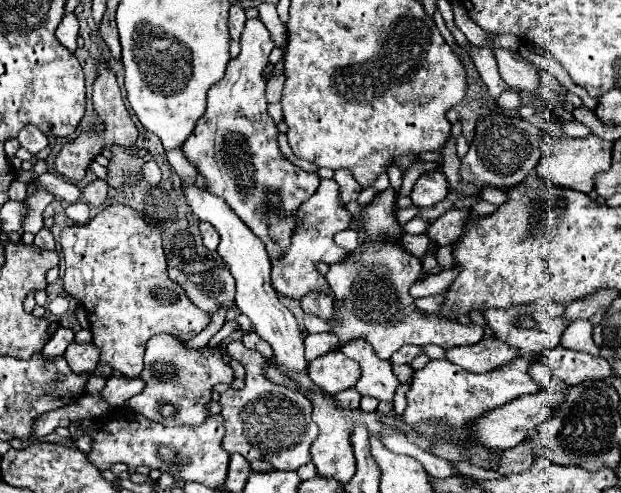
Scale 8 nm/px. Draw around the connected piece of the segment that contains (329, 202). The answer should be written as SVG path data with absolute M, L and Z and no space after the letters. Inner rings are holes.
M321 180L313 198L309 198L309 202L303 202L303 206L297 208L295 218L297 218L297 228L291 236L291 246L287 248L285 254L281 254L281 258L271 260L271 266L273 266L271 284L283 296L303 298L303 294L307 294L309 290L327 290L323 276L317 274L315 262L333 264L333 262L341 262L349 254L349 250L333 244L333 236L339 230L345 230L351 226L351 216L339 200L337 182Z

